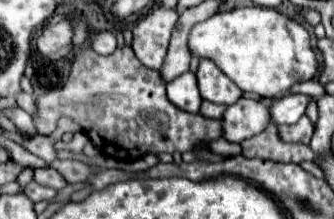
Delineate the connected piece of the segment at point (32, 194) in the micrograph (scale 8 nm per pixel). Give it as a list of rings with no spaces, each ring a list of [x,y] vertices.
[[[30,181],[30,183],[26,185],[24,193],[26,193],[34,203],[38,203],[38,201],[52,201],[52,199],[56,199],[56,189],[42,187],[42,185],[34,183],[34,181]]]

